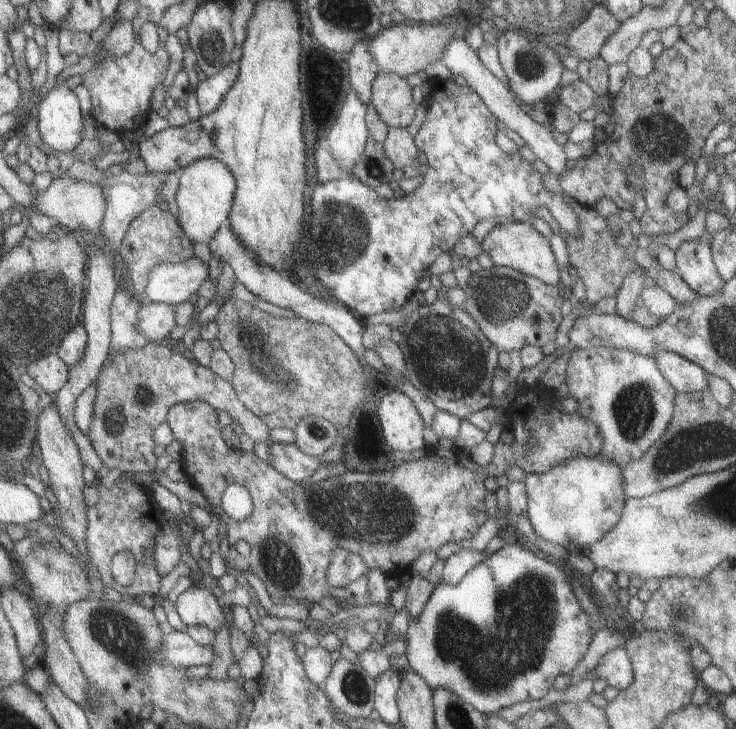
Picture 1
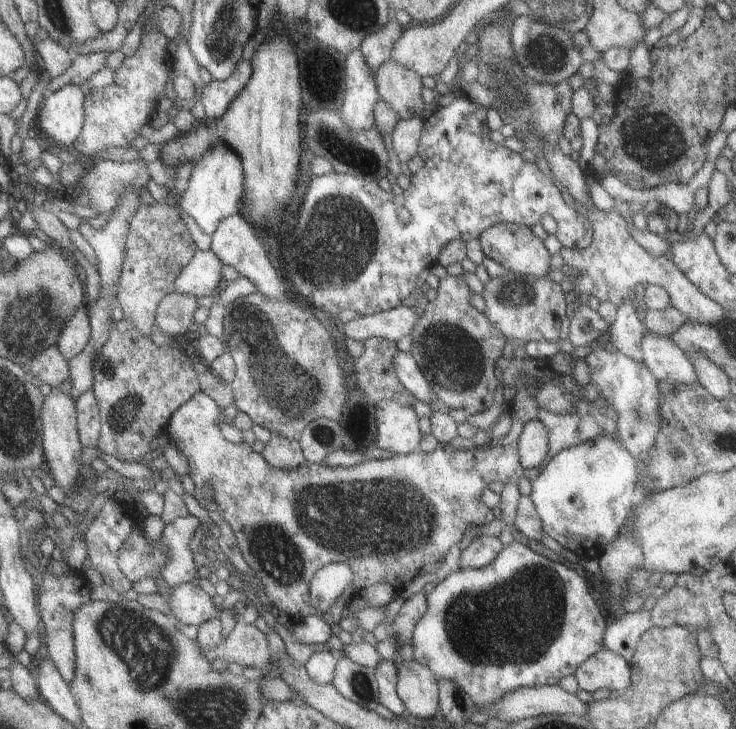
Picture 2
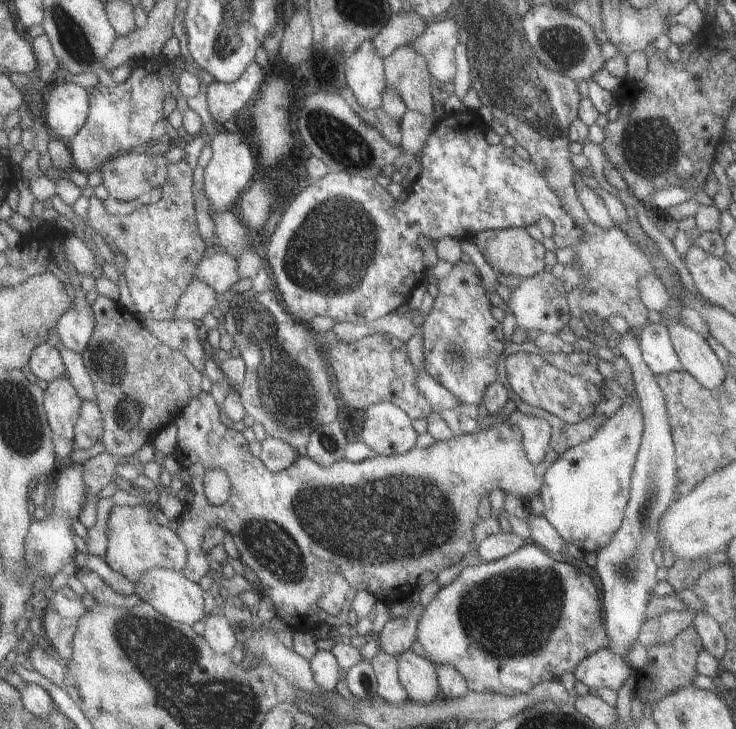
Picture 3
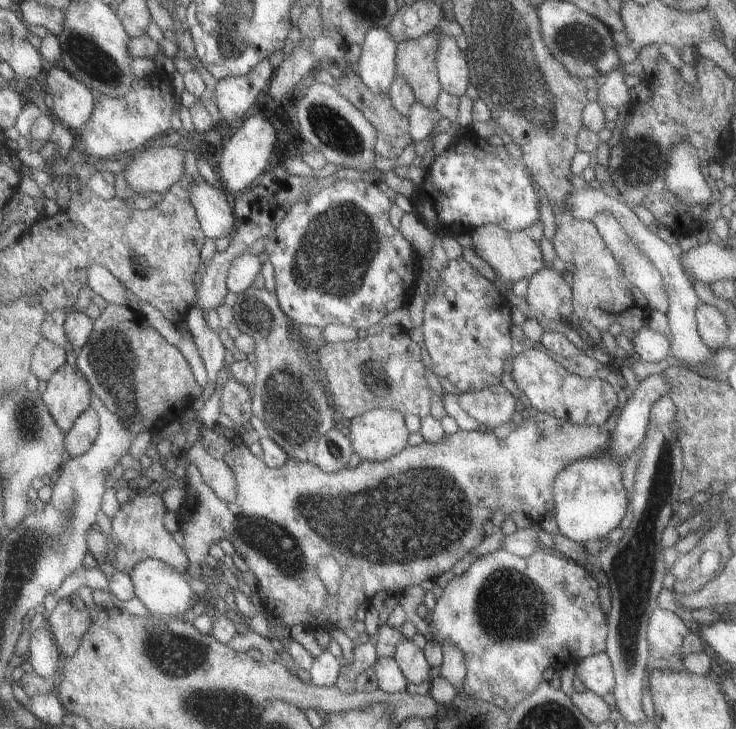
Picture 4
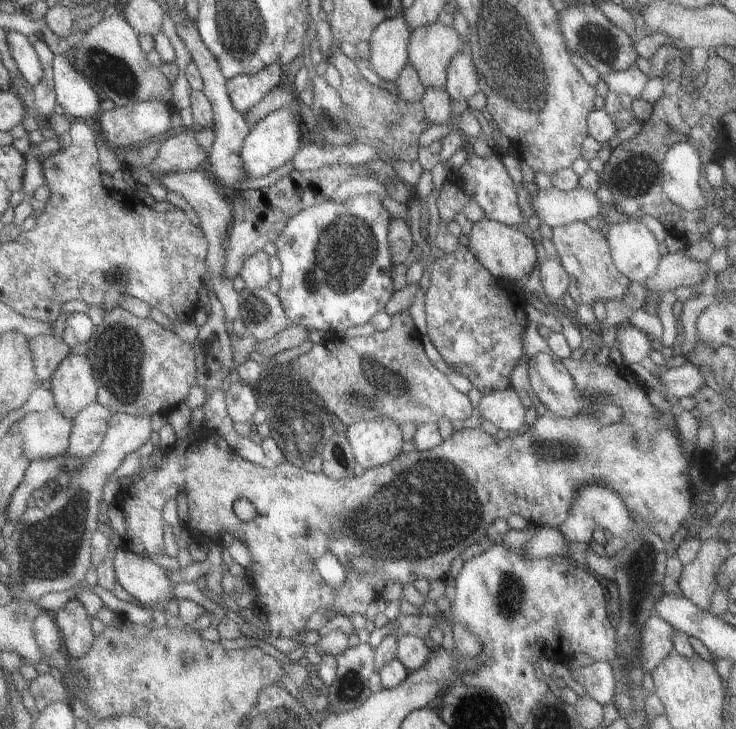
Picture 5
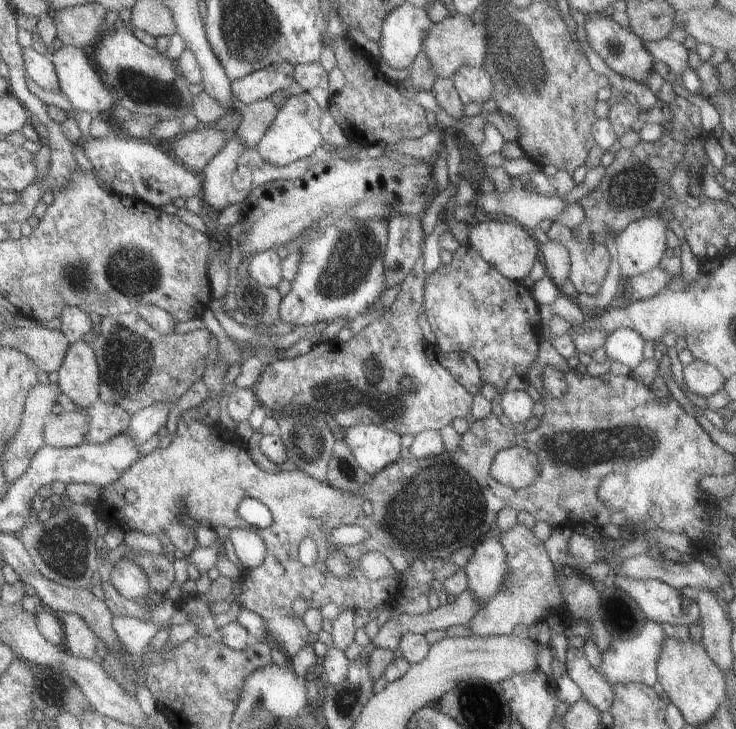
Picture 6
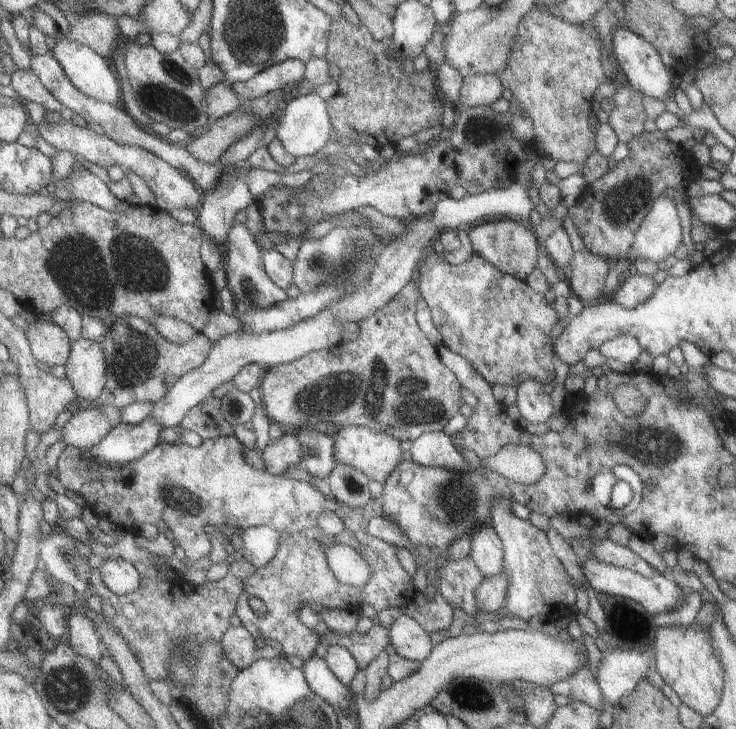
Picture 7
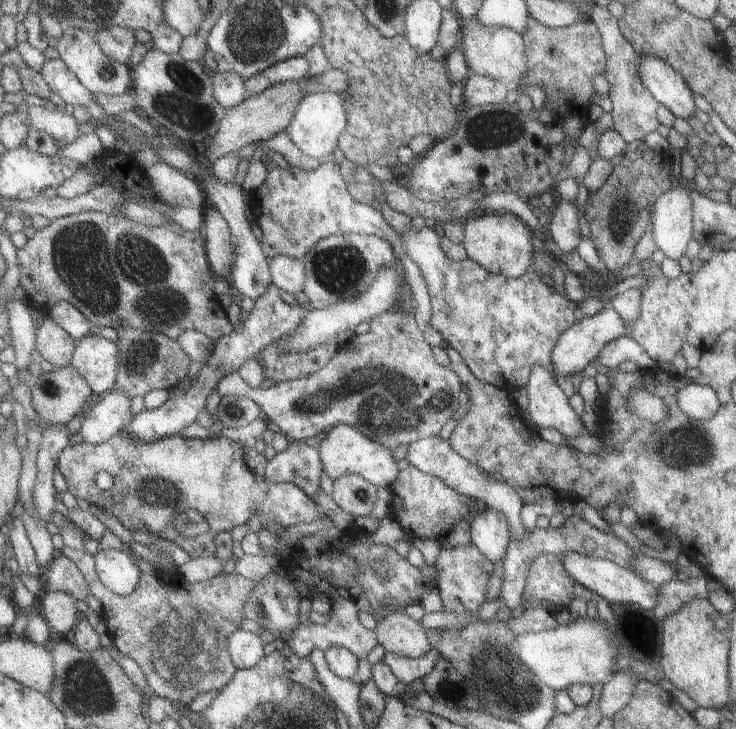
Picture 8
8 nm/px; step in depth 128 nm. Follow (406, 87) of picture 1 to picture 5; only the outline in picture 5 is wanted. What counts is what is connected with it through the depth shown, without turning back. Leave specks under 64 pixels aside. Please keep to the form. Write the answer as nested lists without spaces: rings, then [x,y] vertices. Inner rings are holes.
[[[437,21],[411,32],[407,60],[426,89],[442,89],[450,60],[464,47],[467,42],[461,42],[453,26]]]

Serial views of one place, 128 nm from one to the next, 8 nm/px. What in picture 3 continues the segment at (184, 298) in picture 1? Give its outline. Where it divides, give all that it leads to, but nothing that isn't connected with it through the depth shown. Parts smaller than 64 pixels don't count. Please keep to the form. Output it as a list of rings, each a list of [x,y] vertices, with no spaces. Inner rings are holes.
[[[216,252],[198,264],[195,280],[203,281],[213,287],[214,293],[224,293],[240,279],[236,272],[236,258],[226,253]]]

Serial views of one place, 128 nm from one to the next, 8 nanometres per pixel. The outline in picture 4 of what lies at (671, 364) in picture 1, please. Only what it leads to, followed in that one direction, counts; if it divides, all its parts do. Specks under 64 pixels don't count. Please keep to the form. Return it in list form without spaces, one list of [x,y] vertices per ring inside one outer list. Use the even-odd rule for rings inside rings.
[[[645,326],[636,334],[629,335],[637,358],[649,363],[664,361],[671,352],[671,340],[662,332],[655,332]]]

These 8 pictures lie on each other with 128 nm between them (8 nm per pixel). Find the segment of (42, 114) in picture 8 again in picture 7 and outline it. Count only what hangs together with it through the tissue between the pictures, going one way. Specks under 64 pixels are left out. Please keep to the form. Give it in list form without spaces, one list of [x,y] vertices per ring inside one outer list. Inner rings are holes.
[[[46,120],[40,125],[43,137],[54,147],[62,151],[71,151],[77,158],[82,157],[93,164],[98,164],[105,169],[122,167],[125,171],[134,171],[136,174],[148,180],[157,198],[157,206],[165,211],[172,211],[174,208],[195,208],[198,210],[205,201],[205,191],[194,182],[194,179],[184,172],[178,170],[174,164],[170,164],[164,158],[156,156],[154,152],[148,152],[140,146],[126,146],[120,144],[107,134],[98,134],[89,125],[77,126],[72,120],[58,120],[49,124]]]

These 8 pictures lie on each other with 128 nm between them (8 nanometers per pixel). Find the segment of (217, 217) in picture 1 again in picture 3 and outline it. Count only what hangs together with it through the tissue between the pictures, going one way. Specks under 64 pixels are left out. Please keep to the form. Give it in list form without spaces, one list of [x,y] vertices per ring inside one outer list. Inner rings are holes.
[[[218,126],[211,142],[213,157],[205,169],[206,197],[210,202],[210,214],[231,211],[232,206],[240,200],[242,192],[246,192],[248,184],[252,182],[252,176],[256,172],[255,150],[252,150],[240,134],[230,134],[222,132]]]

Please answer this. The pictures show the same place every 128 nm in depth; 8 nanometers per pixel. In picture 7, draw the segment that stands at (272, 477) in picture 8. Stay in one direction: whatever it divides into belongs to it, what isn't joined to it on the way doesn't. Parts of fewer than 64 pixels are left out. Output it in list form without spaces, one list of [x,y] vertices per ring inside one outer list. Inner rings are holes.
[[[285,431],[282,438],[270,439],[262,450],[262,458],[268,472],[284,475],[288,468],[298,467],[302,462],[302,444],[292,432]]]

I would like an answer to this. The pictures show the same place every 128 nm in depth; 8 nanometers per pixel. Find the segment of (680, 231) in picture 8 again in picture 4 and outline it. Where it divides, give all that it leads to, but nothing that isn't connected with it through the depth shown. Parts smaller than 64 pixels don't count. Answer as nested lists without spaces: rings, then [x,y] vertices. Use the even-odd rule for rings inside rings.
[[[605,211],[597,212],[591,219],[600,237],[604,240],[608,249],[621,262],[628,281],[642,294],[651,311],[660,311],[662,314],[667,310],[667,295],[665,294],[662,276],[658,273],[655,265],[648,261],[629,241],[622,231],[620,224]]]

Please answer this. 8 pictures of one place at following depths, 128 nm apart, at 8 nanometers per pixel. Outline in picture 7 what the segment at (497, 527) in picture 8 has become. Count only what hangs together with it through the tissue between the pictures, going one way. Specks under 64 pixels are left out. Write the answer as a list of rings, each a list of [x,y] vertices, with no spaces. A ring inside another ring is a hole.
[[[480,526],[470,537],[469,556],[476,568],[482,572],[484,579],[494,576],[503,570],[503,544],[494,526]]]

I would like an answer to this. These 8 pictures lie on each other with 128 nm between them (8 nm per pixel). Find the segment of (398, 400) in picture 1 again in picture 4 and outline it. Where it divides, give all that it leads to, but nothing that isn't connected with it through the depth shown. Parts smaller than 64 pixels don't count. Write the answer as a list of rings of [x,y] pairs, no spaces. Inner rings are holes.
[[[376,408],[350,422],[351,450],[361,460],[384,461],[409,446],[405,416],[395,409]]]

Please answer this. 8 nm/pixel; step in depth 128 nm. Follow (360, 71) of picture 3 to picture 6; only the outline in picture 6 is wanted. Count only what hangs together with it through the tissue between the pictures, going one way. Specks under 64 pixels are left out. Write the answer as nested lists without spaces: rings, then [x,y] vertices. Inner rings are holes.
[[[402,2],[382,24],[378,60],[384,60],[392,70],[408,68],[422,50],[430,26],[432,22],[425,8]]]

